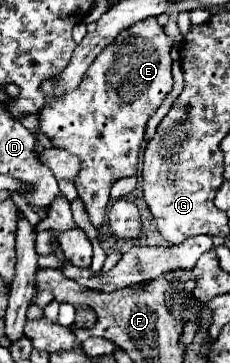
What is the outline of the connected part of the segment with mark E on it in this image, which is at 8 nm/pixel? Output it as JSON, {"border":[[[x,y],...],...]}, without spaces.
{"border":[[[157,18],[137,22],[119,32],[117,38],[105,46],[83,74],[77,88],[61,98],[53,98],[39,112],[41,130],[51,144],[81,160],[81,170],[73,182],[97,230],[105,222],[113,182],[137,174],[145,124],[173,90],[171,46],[173,40],[157,24]]]}

